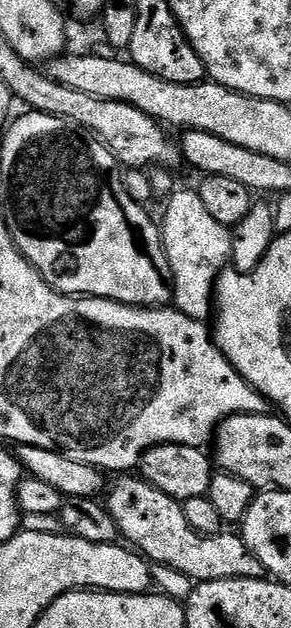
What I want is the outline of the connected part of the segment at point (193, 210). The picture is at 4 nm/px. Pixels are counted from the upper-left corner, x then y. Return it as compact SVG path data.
M196 190L190 192L175 191L165 201L166 213L160 216L160 227L162 230L162 245L166 247L166 257L170 267L170 283L174 286L173 307L183 312L193 320L209 321L212 316L212 301L216 296L216 285L218 276L230 264L230 250L232 247L232 232L216 218L200 202L200 194Z

